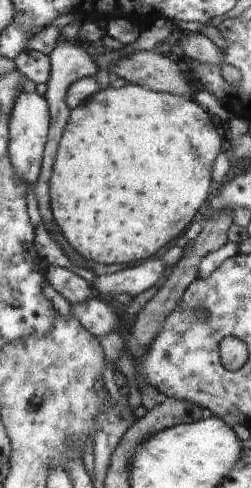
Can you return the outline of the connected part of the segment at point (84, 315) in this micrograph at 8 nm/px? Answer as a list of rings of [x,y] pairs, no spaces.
[[[88,299],[86,303],[71,305],[71,311],[80,323],[99,339],[106,337],[110,331],[122,329],[121,315],[118,315],[112,306],[98,299]]]

